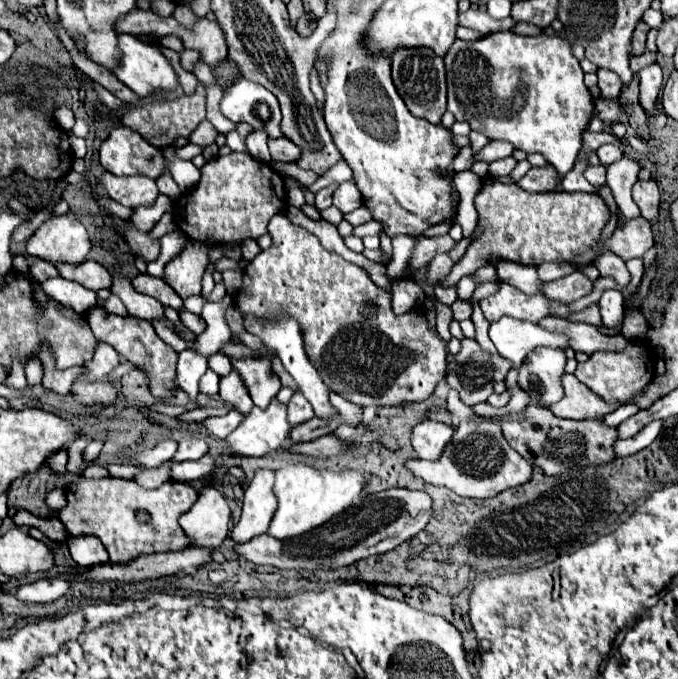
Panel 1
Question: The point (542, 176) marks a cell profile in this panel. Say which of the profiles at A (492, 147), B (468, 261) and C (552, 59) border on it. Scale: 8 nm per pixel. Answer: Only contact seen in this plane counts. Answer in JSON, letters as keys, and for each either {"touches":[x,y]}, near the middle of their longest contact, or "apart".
{"A":"apart","B":{"touches":[535,192]},"C":{"touches":[555,169]}}

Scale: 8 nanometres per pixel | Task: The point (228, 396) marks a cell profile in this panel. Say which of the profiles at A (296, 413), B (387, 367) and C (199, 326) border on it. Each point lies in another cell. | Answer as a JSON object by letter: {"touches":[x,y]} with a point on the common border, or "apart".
{"A":"apart","B":"apart","C":"apart"}

